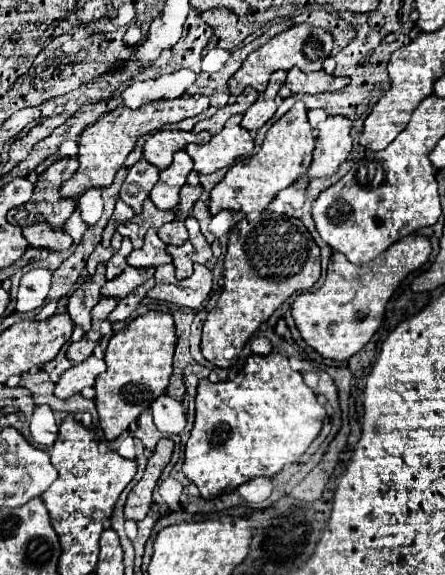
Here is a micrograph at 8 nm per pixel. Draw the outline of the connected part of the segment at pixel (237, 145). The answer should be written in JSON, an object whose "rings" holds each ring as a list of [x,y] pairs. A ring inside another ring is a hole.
{"rings":[[[235,114],[225,128],[211,138],[209,144],[189,144],[185,152],[193,158],[199,174],[211,174],[215,170],[231,166],[237,158],[249,156],[253,150],[253,138],[249,130],[241,126],[241,114]]]}

